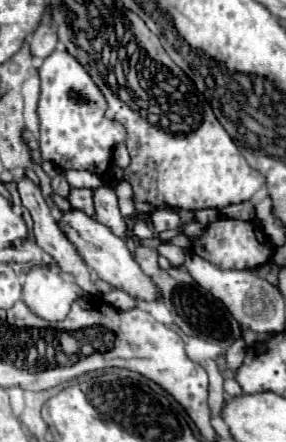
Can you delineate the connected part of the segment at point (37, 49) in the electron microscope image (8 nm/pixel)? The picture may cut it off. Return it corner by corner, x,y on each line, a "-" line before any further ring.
39,26
29,42
31,56
47,58
57,48
57,32
53,26

